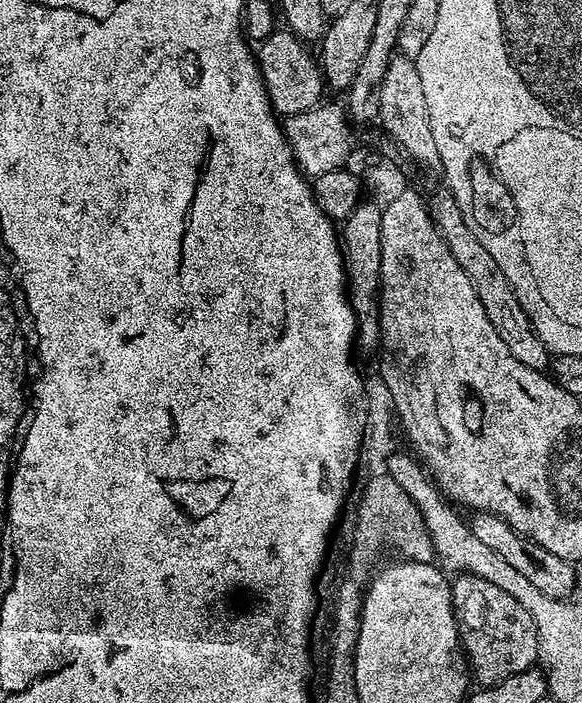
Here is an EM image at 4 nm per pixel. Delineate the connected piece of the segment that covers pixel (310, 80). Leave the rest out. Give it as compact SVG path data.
M274 30L264 40L259 41L254 55L260 66L260 77L268 91L268 101L281 117L302 114L315 108L325 99L326 85L322 79L322 69L307 43L287 30Z

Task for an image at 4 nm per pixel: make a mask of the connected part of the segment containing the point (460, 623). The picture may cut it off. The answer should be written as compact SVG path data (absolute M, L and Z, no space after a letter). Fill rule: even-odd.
M460 574L455 579L450 584L452 609L456 615L460 646L475 683L480 686L497 684L506 678L511 678L514 674L522 674L522 670L533 667L540 655L540 643L538 642L538 630L534 626L534 618L530 610L526 610L526 606L522 606L518 598L510 598L506 590L498 590L494 582L486 582L486 578Z

